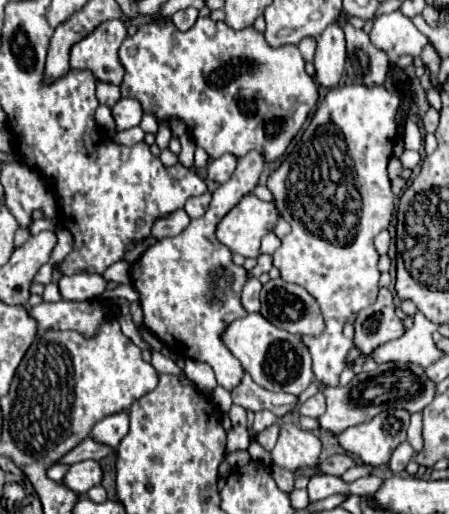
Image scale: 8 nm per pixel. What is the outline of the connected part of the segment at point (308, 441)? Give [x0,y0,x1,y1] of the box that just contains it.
[272,422,322,472]

